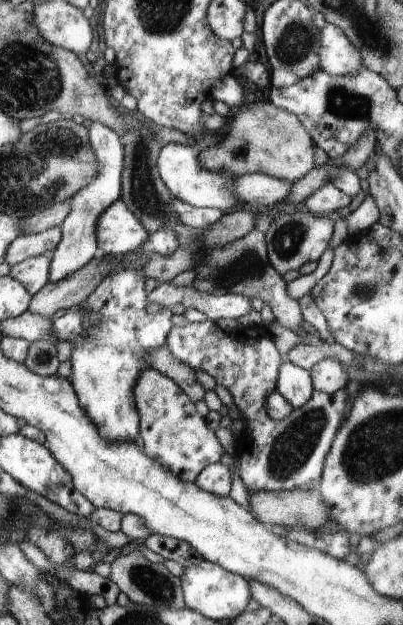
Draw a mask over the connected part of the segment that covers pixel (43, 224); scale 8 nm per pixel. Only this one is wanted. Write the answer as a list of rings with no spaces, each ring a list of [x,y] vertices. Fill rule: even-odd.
[[[59,201],[57,205],[51,208],[41,210],[39,213],[19,218],[19,227],[25,234],[39,234],[55,226],[61,226],[61,223],[67,219],[71,211],[71,201]]]

